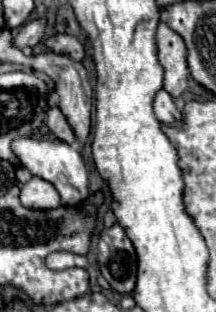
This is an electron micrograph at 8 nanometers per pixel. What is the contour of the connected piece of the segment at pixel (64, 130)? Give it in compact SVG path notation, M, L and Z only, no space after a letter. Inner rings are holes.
M53 106L53 110L49 110L49 116L47 116L47 128L49 128L49 134L53 134L53 138L57 140L63 140L71 146L77 146L77 140L73 136L73 130L71 126L67 124L65 116L61 114L61 110L57 106Z

